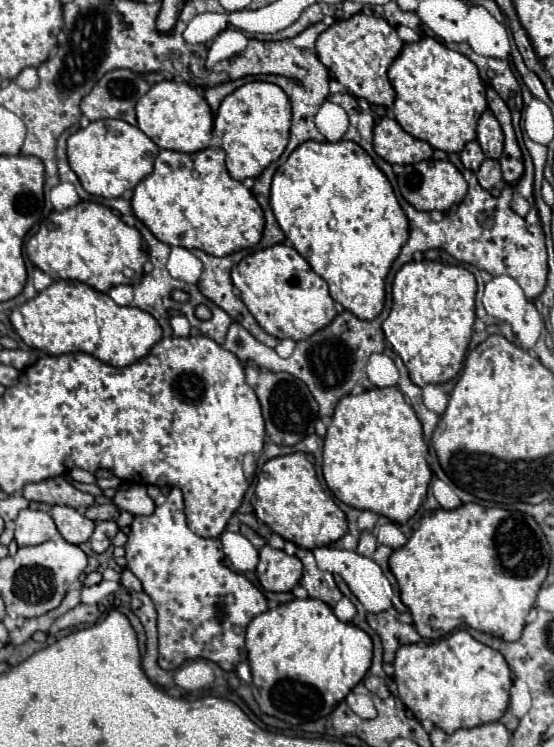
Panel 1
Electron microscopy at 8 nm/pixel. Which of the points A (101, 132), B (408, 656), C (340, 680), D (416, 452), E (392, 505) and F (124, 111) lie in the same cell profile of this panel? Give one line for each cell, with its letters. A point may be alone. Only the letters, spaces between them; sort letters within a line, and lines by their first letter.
A
B
C
D E
F

